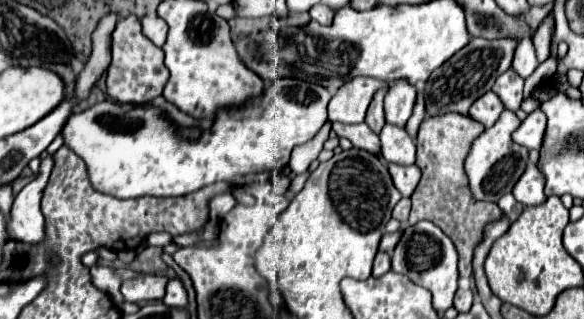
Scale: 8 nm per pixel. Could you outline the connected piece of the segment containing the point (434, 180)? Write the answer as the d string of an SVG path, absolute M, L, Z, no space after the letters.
M447 113L441 117L427 117L419 125L417 133L417 161L415 165L421 169L421 181L417 189L411 195L411 215L409 225L415 225L421 219L429 219L431 223L437 223L441 231L453 241L457 253L459 253L459 275L471 277L471 259L473 249L477 241L483 237L483 227L489 221L495 221L503 217L497 203L487 201L475 201L467 189L467 175L463 171L463 161L467 157L467 151L475 137L483 133L483 125L469 115L459 113Z

